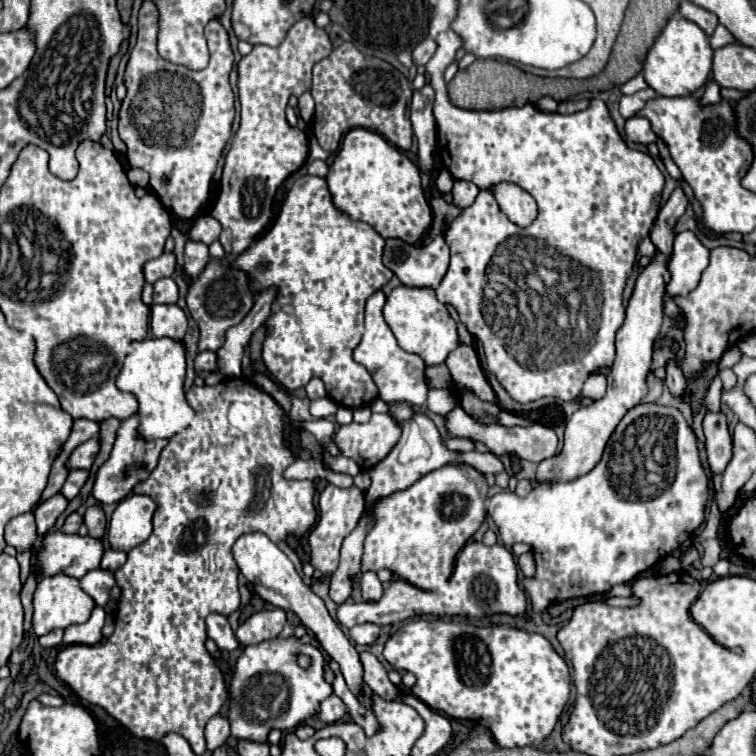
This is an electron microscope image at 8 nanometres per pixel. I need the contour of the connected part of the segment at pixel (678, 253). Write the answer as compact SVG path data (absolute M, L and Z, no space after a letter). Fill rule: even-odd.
M682 230L674 240L674 252L670 258L670 284L666 288L666 298L678 294L688 294L698 286L700 274L708 266L710 250L696 238L694 232Z

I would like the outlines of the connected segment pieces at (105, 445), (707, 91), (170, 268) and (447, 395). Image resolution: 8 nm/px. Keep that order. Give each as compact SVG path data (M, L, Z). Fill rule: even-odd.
M110 418L110 420L104 420L104 422L102 422L102 428L100 428L100 442L102 442L102 446L100 446L100 452L98 452L96 460L94 460L94 466L92 466L92 470L90 470L92 476L94 476L96 470L110 458L110 452L112 452L112 446L114 446L118 428L120 428L120 420Z
M710 82L710 86L704 88L704 94L700 98L700 106L710 106L720 102L720 86L716 82Z
M162 252L158 258L146 262L146 266L144 266L146 282L154 284L160 278L168 278L174 274L174 268L176 268L176 254L174 252Z
M428 390L428 410L430 412L438 412L440 416L444 416L456 404L458 402L456 402L454 392L450 392L450 390Z

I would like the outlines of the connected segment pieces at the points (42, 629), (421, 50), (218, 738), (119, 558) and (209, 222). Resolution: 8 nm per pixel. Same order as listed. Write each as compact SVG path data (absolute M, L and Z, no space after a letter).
M64 572L54 576L42 576L34 592L34 632L36 636L44 636L56 628L82 624L90 618L94 606L94 600L90 600L90 596L80 588L78 578L66 576Z
M432 38L422 40L422 44L418 44L418 46L414 48L414 52L412 52L414 64L416 64L416 66L424 66L424 64L432 58L432 54L436 52L436 46L438 46L438 44L436 44Z
M216 714L208 724L206 724L206 746L208 750L216 750L222 746L230 736L230 722L228 716Z
M106 550L104 552L104 556L102 556L102 568L106 568L106 570L118 570L124 562L126 562L126 552L120 552L120 550Z
M204 214L204 216L194 218L192 228L190 228L190 238L198 240L198 242L204 242L204 244L212 244L214 240L218 240L220 230L222 230L222 226L218 224L218 220Z

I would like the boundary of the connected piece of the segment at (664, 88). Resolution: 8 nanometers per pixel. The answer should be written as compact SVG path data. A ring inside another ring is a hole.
M676 16L668 20L666 28L650 48L642 76L658 96L672 98L696 94L708 82L710 70L712 70L712 48L708 44L708 36L694 22Z

